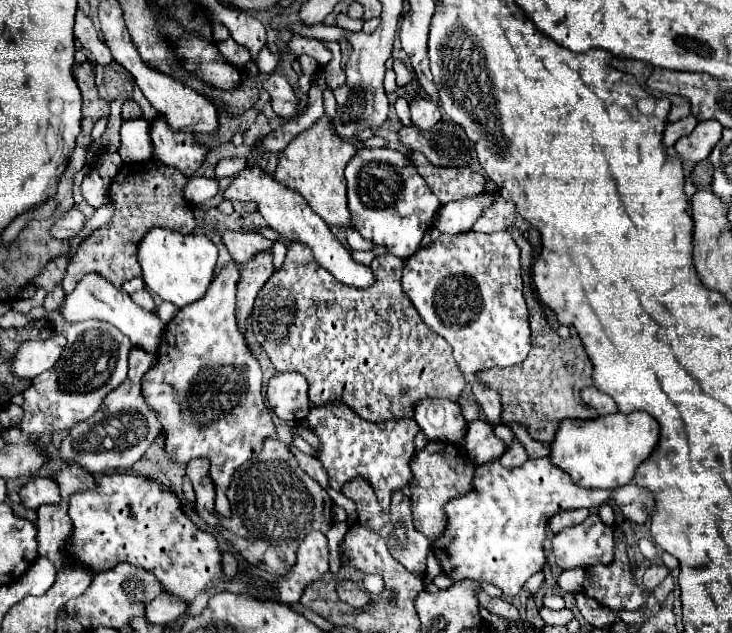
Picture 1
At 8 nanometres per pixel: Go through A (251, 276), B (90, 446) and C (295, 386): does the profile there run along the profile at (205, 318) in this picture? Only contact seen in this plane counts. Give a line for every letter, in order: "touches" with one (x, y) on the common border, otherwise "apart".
A: touches (236, 303)
B: touches (144, 398)
C: touches (268, 406)

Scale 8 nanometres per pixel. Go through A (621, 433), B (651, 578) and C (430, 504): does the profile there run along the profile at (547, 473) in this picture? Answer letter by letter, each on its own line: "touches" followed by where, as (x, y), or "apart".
A: touches (579, 484)
B: apart
C: touches (451, 499)

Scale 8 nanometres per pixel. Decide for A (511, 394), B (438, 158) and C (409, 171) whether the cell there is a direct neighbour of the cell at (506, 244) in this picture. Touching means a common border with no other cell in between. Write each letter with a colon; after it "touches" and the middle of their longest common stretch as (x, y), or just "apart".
A: touches (526, 305)
B: apart
C: touches (412, 254)

